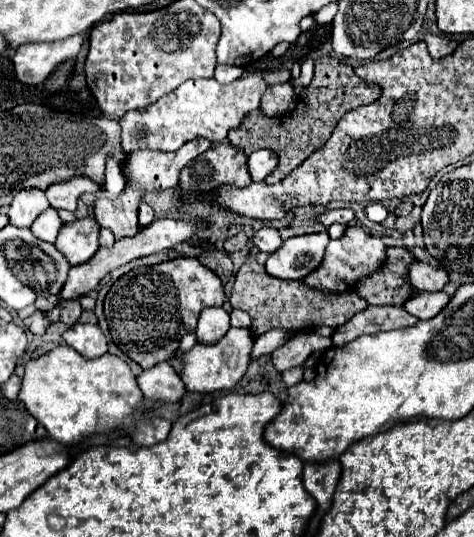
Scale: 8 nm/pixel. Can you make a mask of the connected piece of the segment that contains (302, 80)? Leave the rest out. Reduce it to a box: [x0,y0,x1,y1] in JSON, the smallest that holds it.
[291,61,313,87]

